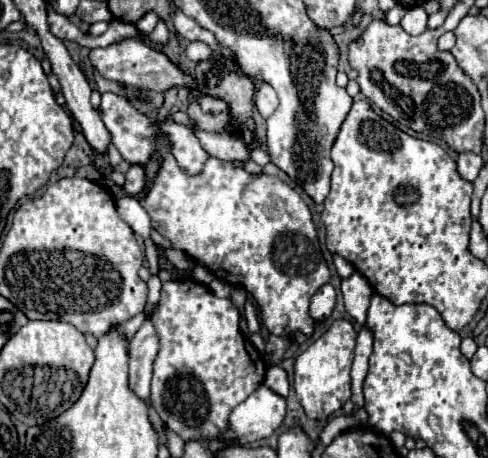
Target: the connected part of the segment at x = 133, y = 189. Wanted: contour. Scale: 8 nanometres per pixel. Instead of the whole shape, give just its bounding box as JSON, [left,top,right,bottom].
[124,166,146,196]

